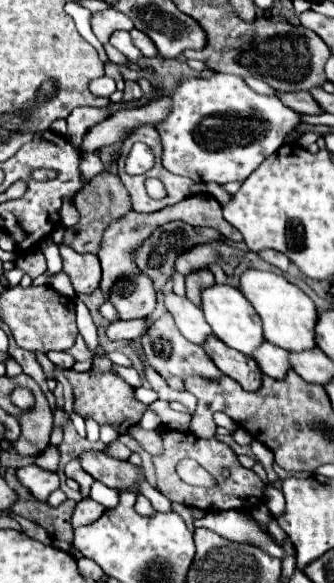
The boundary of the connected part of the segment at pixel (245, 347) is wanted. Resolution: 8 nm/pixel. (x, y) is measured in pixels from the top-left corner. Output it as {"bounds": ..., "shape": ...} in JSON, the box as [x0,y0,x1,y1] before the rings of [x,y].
{"bounds":[201,284,263,356],"shape":[[[213,284],[205,290],[201,290],[201,310],[203,310],[203,316],[205,316],[207,324],[211,326],[213,334],[219,340],[223,340],[229,348],[235,348],[249,356],[249,354],[253,354],[255,346],[259,346],[259,342],[263,342],[263,328],[255,314],[255,308],[247,302],[247,298],[243,298],[243,294],[239,294],[239,288],[233,288],[227,284]]]}

